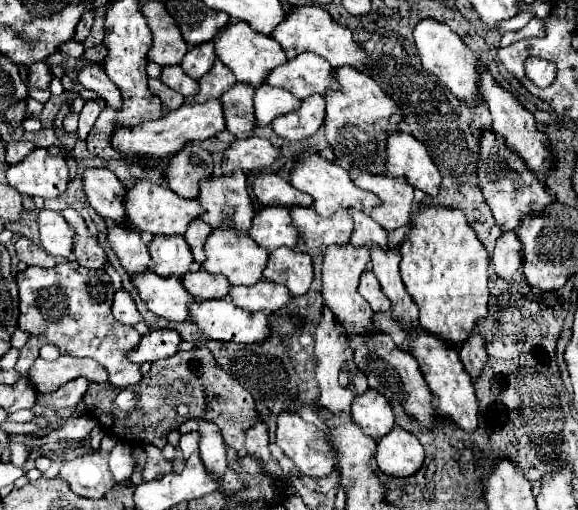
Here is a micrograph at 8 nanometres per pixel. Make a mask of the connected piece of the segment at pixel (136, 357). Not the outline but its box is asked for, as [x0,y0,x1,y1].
[129,330,181,362]

